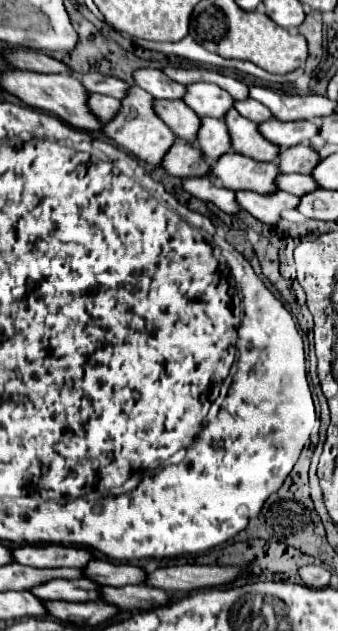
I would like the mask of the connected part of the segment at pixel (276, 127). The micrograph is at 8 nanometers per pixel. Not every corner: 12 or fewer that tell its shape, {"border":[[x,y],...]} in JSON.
{"border":[[268,119],[258,131],[280,149],[318,133],[312,121]]}

